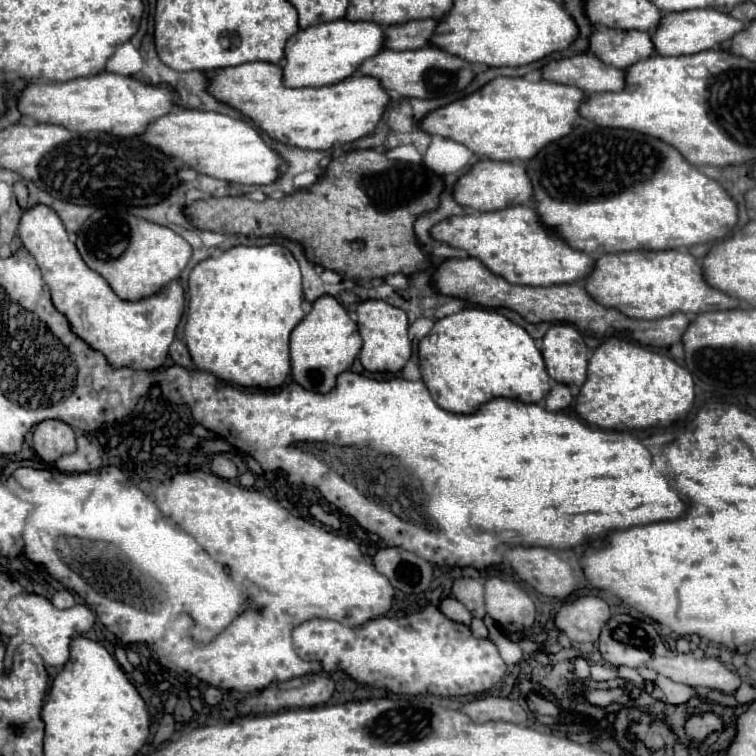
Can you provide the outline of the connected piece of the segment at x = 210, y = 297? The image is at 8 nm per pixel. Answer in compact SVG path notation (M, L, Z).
M278 244L234 246L218 258L206 258L194 266L188 280L186 346L198 370L216 374L220 380L263 390L278 389L290 372L288 338L294 326L304 318L302 278L292 252Z

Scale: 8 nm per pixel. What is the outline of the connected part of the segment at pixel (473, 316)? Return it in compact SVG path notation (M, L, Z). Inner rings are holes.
M464 308L452 316L444 316L440 320L434 322L434 328L430 330L428 336L424 336L418 344L418 356L420 356L420 370L422 370L422 380L426 382L434 402L438 402L438 406L442 406L444 410L450 410L450 412L456 412L456 414L472 414L474 410L478 410L482 406L482 402L490 402L490 398L498 398L498 396L504 396L504 398L518 398L522 402L540 402L548 390L550 390L550 376L546 372L546 366L544 366L544 360L542 360L542 352L536 348L532 336L518 324L514 324L512 320L508 320L506 316L500 314L497 310L489 310L486 308Z

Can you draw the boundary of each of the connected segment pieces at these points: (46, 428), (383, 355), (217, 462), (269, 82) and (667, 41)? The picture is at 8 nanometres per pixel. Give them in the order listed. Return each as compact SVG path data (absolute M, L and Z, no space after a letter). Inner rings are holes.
M42 420L34 430L34 452L44 462L54 462L62 454L76 450L76 434L62 420Z
M366 300L356 309L357 326L360 328L364 346L360 350L360 362L368 372L400 372L410 359L412 341L408 338L408 318L406 312L384 302L384 300Z
M224 454L214 456L214 460L211 462L211 472L216 476L220 476L220 478L226 478L226 480L232 480L232 478L239 476L236 464Z
M250 62L234 68L218 70L216 76L212 76L210 94L214 94L218 100L230 104L232 108L238 108L242 114L250 116L262 130L266 130L274 140L298 146L306 150L330 150L336 142L354 142L358 138L374 134L378 122L382 120L382 114L386 106L390 104L388 92L382 88L378 78L372 76L350 76L334 86L322 86L322 88L288 88L282 82L282 68L270 62Z
M686 10L686 12L672 12L662 16L660 28L652 34L652 38L654 38L654 46L658 54L688 56L688 54L698 54L702 50L710 50L710 48L720 48L744 28L746 28L744 22L720 10Z

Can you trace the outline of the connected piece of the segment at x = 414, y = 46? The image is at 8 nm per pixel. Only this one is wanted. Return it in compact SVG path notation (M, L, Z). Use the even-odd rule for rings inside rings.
M414 20L386 28L386 48L390 50L418 50L432 46L430 38L438 26L438 20Z

